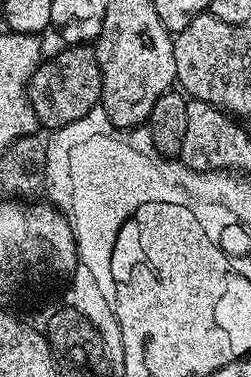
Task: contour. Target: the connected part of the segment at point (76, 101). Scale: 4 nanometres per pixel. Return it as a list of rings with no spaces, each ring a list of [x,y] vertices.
[[[91,45],[69,46],[61,49],[61,54],[56,54],[52,59],[41,61],[32,73],[28,82],[28,99],[34,108],[34,116],[41,127],[49,132],[61,130],[66,124],[74,124],[74,120],[82,120],[86,112],[90,112],[100,105],[100,93],[102,92],[102,72],[98,68],[96,51]]]

